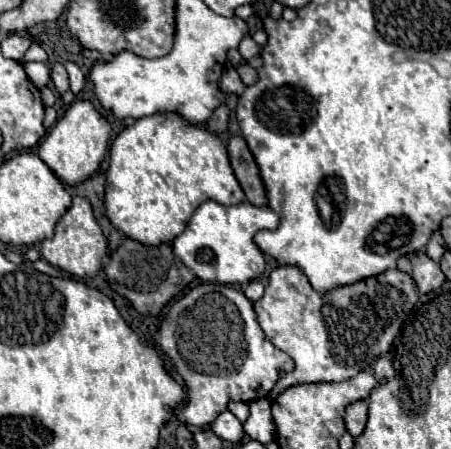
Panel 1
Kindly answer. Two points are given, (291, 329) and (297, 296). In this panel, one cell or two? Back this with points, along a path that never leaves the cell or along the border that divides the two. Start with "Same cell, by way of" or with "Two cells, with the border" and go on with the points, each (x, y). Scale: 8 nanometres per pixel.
Same cell, by way of (283, 308)

